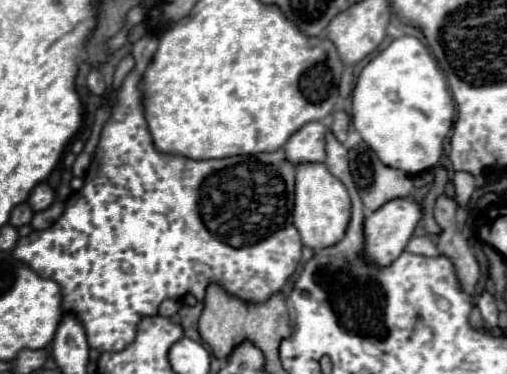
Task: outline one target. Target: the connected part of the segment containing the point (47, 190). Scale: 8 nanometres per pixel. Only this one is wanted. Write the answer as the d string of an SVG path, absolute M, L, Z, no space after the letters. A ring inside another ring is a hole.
M46 182L38 184L38 186L32 190L30 198L28 198L28 204L32 206L32 210L34 210L34 212L46 210L52 202L54 202L54 190L52 190Z

